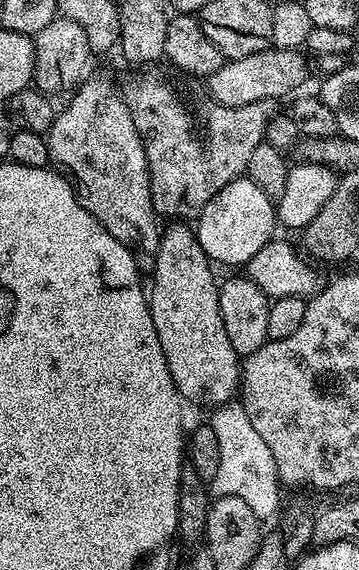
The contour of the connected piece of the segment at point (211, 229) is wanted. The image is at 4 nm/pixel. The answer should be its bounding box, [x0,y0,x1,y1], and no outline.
[194,176,278,267]

